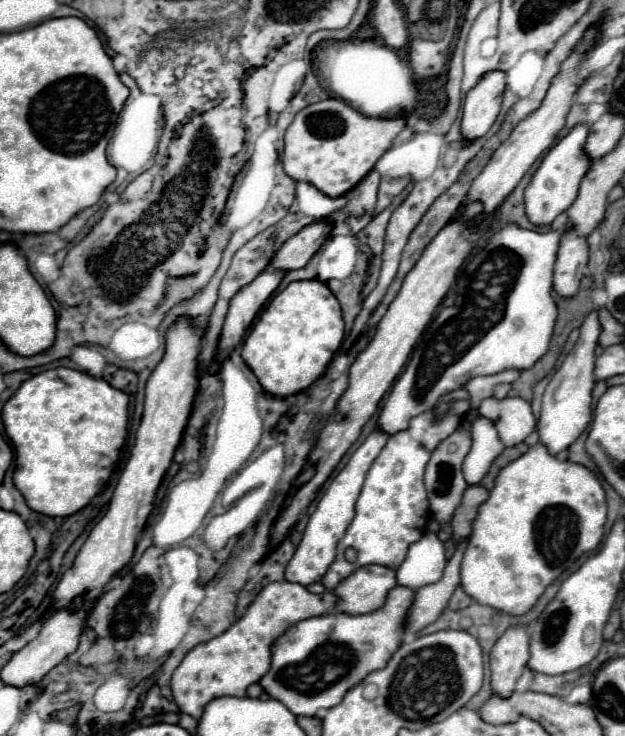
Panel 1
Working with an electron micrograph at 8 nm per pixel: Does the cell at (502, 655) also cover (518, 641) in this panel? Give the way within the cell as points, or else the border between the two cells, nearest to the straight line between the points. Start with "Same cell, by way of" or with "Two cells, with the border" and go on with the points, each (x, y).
Same cell, by way of (500, 650)

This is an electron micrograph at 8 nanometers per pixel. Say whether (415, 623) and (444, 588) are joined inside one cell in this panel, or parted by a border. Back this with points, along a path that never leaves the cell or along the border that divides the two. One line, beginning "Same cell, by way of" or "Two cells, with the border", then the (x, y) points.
Same cell, by way of (434, 608)

